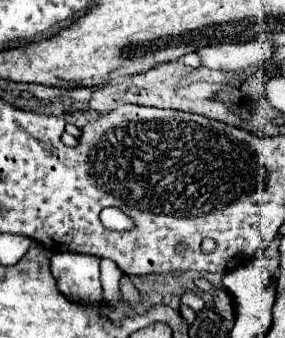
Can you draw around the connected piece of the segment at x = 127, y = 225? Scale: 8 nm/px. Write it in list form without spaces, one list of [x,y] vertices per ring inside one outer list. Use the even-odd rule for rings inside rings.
[[[104,208],[100,214],[100,220],[110,230],[130,230],[134,226],[132,220],[118,208]]]

